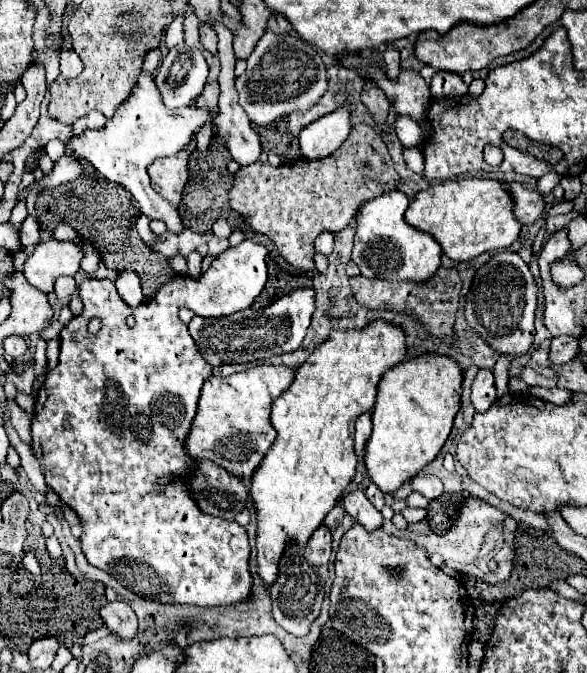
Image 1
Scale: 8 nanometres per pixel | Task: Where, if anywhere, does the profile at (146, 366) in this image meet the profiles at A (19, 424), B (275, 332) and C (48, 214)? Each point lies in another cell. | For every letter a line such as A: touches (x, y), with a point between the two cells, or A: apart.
A: touches (31, 430)
B: touches (198, 349)
C: touches (160, 287)

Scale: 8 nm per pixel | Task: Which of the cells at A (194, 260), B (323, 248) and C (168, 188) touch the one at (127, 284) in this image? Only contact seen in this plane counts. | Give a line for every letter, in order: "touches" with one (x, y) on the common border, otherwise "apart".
A: apart
B: apart
C: apart

